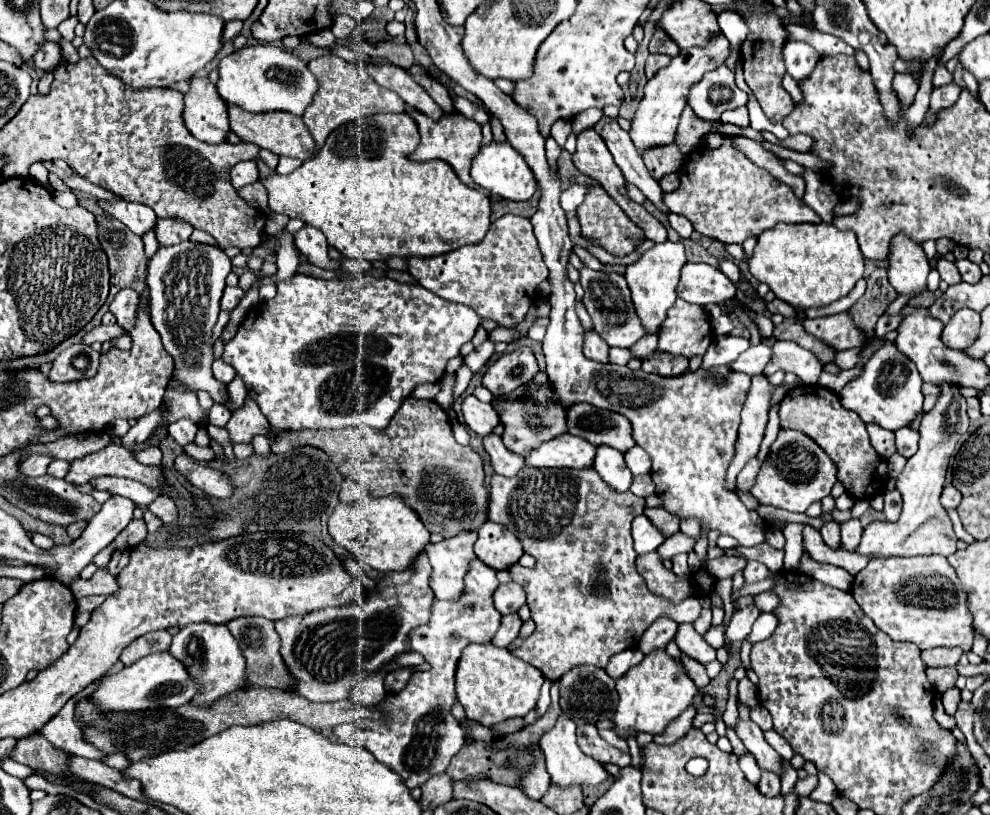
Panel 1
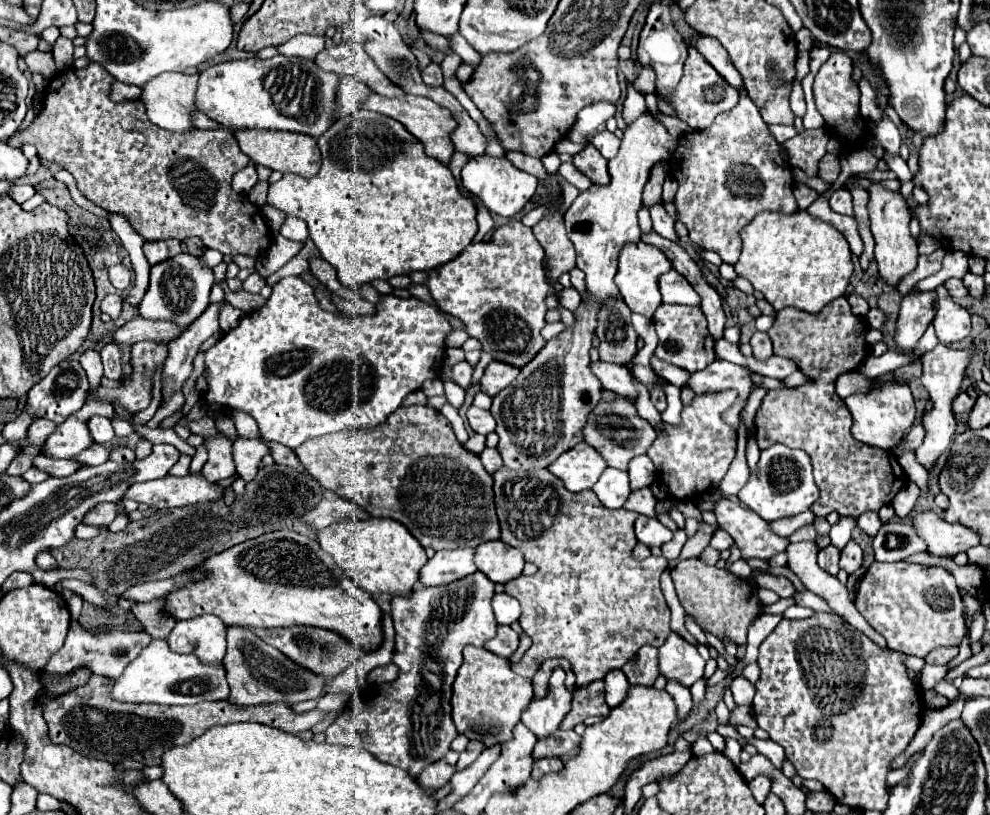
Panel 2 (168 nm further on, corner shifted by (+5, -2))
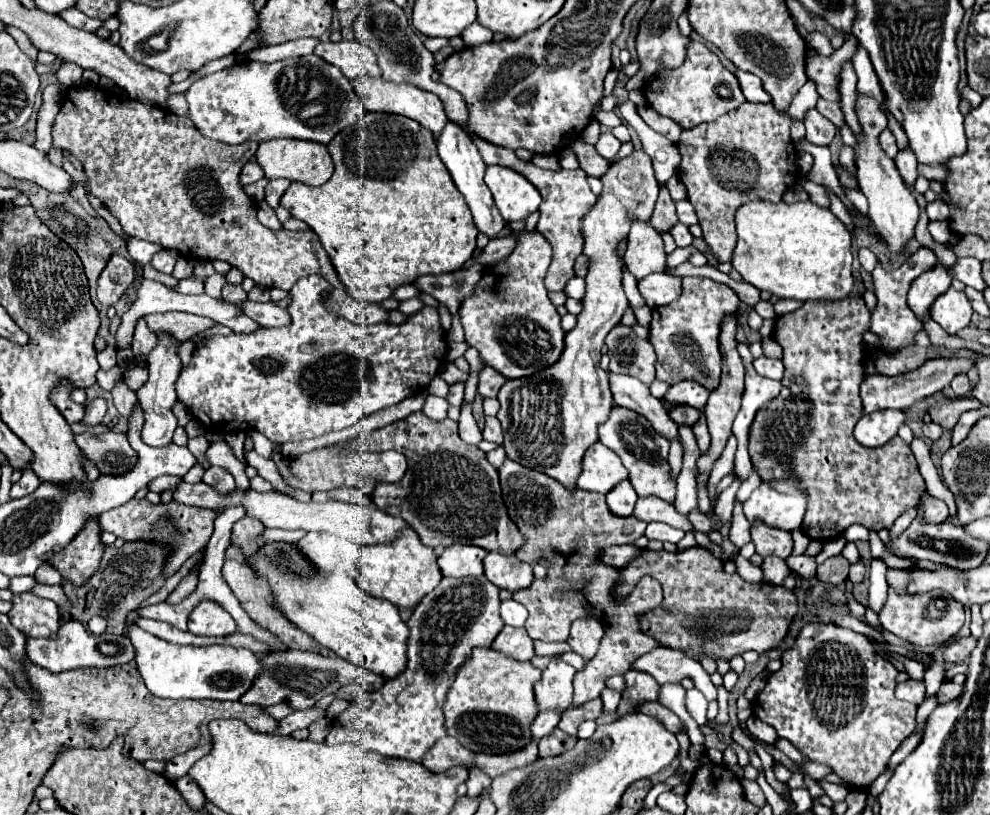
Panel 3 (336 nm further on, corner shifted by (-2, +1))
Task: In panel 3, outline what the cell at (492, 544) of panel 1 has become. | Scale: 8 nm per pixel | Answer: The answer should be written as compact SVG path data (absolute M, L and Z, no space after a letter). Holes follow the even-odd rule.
M488 553L484 559L484 575L498 589L516 593L532 585L532 567L520 561L516 555L498 555Z

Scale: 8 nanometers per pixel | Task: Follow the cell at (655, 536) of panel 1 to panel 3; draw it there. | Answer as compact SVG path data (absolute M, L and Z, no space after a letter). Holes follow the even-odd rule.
M648 523L646 527L646 537L648 539L658 539L658 541L670 541L670 543L678 543L684 537L684 531L674 529L666 523Z

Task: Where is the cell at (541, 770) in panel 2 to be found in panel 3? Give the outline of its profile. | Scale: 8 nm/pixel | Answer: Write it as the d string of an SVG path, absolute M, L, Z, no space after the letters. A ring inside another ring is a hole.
M556 727L550 735L546 735L538 741L540 757L552 757L552 755L560 755L564 751L570 751L576 745L576 741L578 741L576 735L566 735L564 731L560 731Z

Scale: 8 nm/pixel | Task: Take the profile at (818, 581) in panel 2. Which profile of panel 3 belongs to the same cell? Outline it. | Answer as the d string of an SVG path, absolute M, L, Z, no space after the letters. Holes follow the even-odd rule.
M790 555L788 559L786 559L786 563L788 563L788 567L794 571L794 573L798 573L798 575L802 575L802 577L814 577L816 575L816 561L814 561L814 557L806 557L806 555L798 555L798 557L794 557L794 555Z

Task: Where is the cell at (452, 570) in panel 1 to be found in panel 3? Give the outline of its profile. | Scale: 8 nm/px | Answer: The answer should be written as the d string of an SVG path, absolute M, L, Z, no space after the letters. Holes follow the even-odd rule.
M454 543L446 547L444 553L438 557L438 565L444 577L470 577L470 575L478 577L482 575L484 557L486 557L486 551L482 547Z

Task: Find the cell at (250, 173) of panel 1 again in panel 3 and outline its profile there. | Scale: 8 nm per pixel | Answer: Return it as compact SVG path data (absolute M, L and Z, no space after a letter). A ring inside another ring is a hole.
M250 161L250 163L244 165L244 169L242 169L242 173L240 173L240 183L242 183L242 185L248 185L248 183L254 183L254 181L258 181L258 179L262 179L262 177L264 177L262 167L260 167L256 161Z

